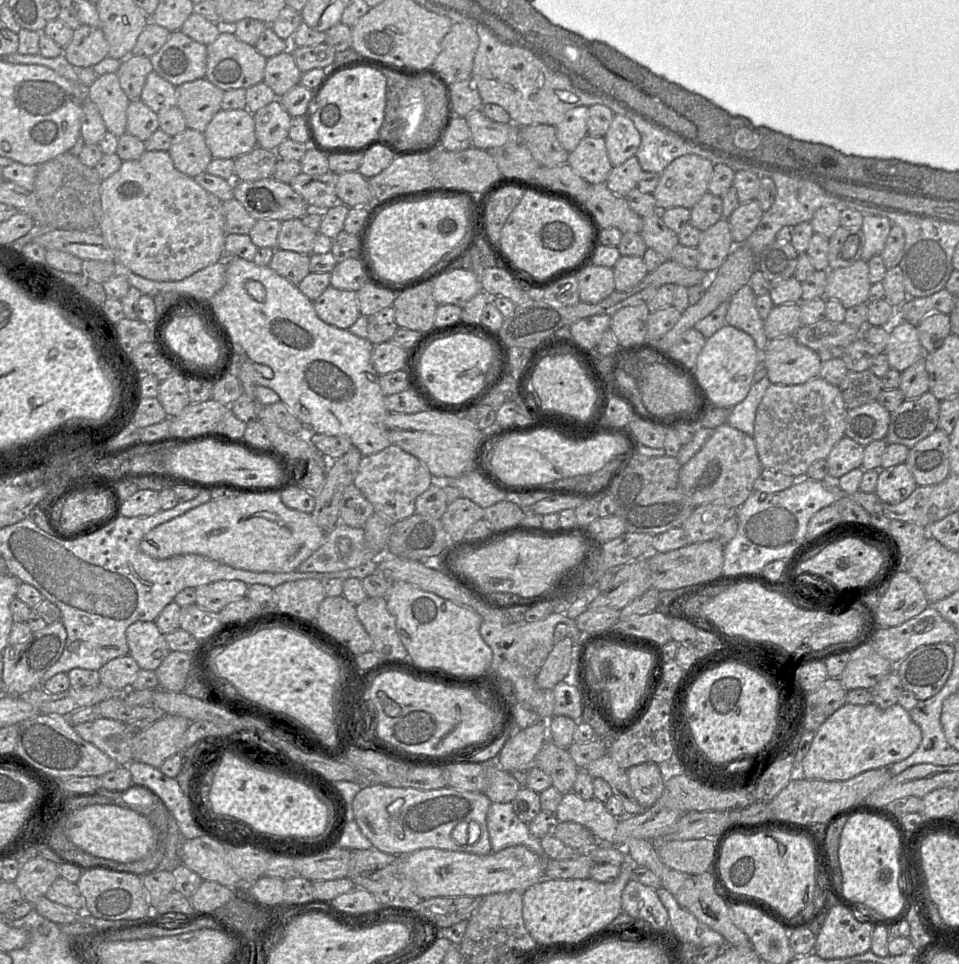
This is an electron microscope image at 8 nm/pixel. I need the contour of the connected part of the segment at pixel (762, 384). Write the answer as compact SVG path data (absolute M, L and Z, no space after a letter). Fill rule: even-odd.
M767 376L753 383L746 398L730 409L726 423L753 437L756 411L770 385Z

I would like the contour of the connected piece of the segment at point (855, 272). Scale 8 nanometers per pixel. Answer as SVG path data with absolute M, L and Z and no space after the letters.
M859 260L851 266L828 271L824 298L838 301L848 310L868 303L871 285L869 265L867 261Z

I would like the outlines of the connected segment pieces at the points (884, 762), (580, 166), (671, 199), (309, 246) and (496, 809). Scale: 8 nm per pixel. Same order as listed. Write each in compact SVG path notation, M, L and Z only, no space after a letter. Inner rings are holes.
M873 702L866 705L845 703L816 732L811 747L802 760L803 777L825 781L847 780L871 769L889 767L912 755L921 740L921 729L898 703L887 709L881 709Z
M586 135L568 154L569 166L588 184L605 183L613 166L603 137Z
M694 154L673 160L659 175L652 195L659 211L674 207L691 209L708 192L714 165Z
M300 218L281 221L276 247L311 255L317 233L319 231L305 226Z
M511 802L491 803L487 812L487 828L493 852L510 846L524 845L543 856L540 839L530 832L528 823L518 818Z

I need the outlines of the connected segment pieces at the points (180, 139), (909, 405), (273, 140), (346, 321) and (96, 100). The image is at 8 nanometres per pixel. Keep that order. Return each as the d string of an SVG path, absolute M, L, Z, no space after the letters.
M189 128L172 138L168 153L174 166L190 177L205 172L213 159L204 132Z
M930 391L904 399L896 410L890 412L886 442L912 448L938 429L940 403Z
M279 99L273 100L253 114L257 146L275 150L287 138L292 116Z
M331 285L314 302L317 316L325 323L348 330L360 317L357 292L340 290Z
M117 73L97 76L87 88L87 96L100 112L108 132L117 137L127 133L127 107L130 101Z

